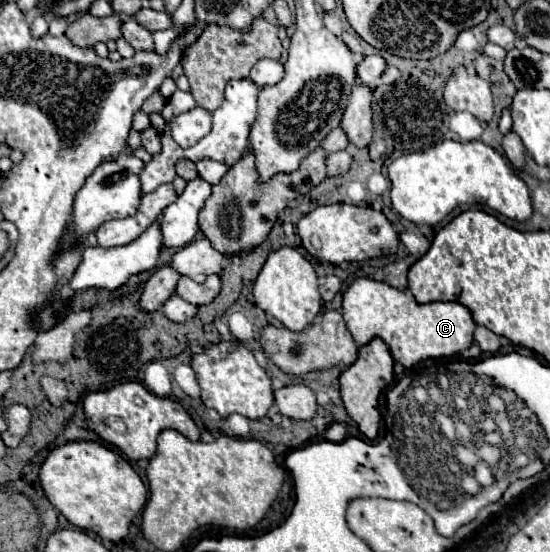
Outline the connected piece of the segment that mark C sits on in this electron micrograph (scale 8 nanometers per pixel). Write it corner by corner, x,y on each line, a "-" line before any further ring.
357,278
343,294
343,318
353,340
363,346
373,338
381,338
395,362
411,368
427,358
455,356
473,344
475,320
471,312
459,302
431,302
417,304
411,294
405,294
385,282
371,278

